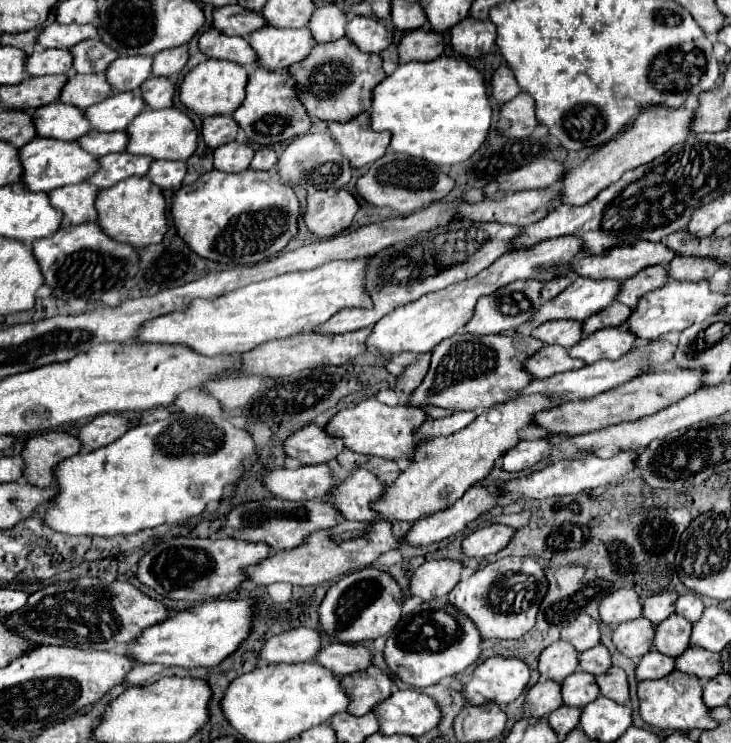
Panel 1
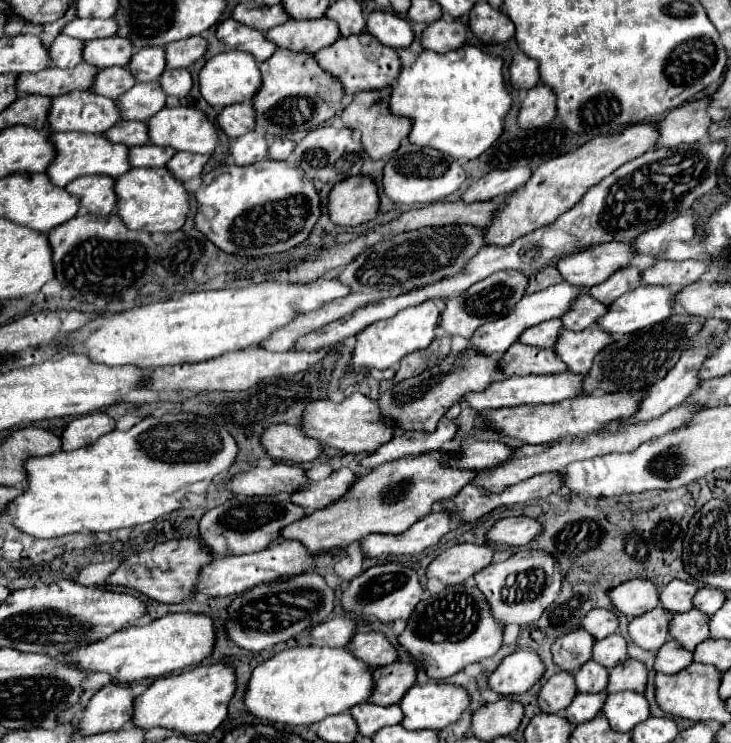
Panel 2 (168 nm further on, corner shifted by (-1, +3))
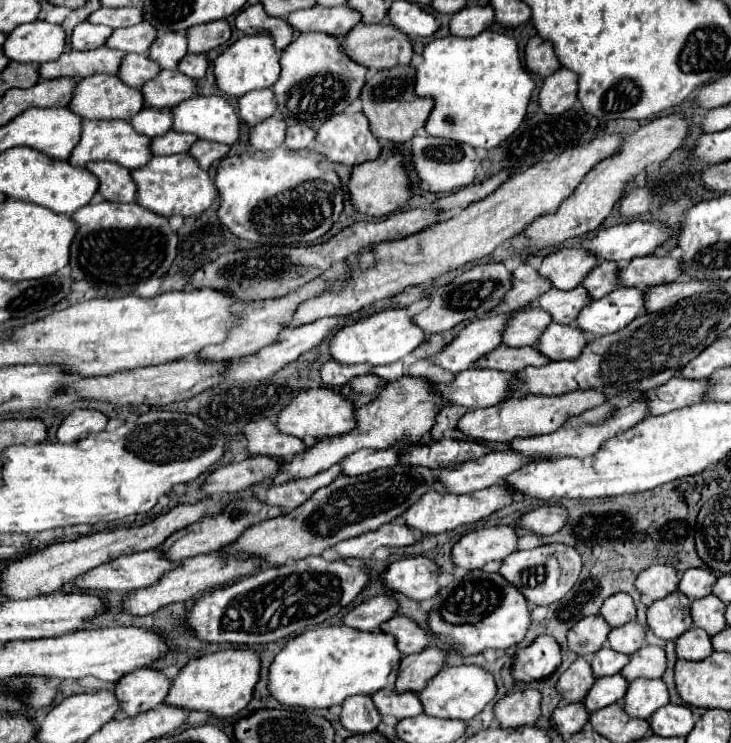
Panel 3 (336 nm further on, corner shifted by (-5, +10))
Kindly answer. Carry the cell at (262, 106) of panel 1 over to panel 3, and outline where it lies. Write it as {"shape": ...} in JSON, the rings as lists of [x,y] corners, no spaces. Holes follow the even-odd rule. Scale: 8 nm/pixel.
{"shape":[[[301,33],[281,53],[281,77],[271,89],[283,117],[295,117],[295,121],[327,121],[329,117],[343,113],[359,97],[365,75],[367,67],[345,55],[337,37],[327,33]]]}

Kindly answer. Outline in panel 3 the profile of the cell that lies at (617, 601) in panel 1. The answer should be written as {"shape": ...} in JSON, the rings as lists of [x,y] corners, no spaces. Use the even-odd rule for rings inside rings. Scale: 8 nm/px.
{"shape":[[[651,565],[649,569],[641,571],[635,585],[639,593],[655,599],[663,599],[677,591],[679,585],[679,571],[673,565]]]}

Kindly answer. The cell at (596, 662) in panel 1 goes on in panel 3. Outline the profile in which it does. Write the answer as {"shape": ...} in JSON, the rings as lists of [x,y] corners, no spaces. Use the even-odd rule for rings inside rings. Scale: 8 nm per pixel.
{"shape":[[[629,621],[621,627],[615,627],[609,633],[609,647],[617,649],[619,653],[635,653],[645,645],[645,627],[637,621]]]}

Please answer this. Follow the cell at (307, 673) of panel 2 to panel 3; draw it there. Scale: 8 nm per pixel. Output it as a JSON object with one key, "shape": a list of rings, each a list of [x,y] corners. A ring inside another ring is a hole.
{"shape":[[[329,625],[309,629],[287,641],[283,651],[273,659],[269,669],[269,693],[283,705],[303,707],[303,709],[321,709],[331,705],[341,705],[347,697],[353,695],[373,695],[379,689],[393,687],[397,679],[397,667],[401,663],[401,653],[393,635],[383,631],[359,631],[347,625]]]}

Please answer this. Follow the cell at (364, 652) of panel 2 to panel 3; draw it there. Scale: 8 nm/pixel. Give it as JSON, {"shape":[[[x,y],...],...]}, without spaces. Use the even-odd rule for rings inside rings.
{"shape":[[[395,615],[385,625],[381,625],[381,631],[393,633],[397,637],[397,647],[403,655],[419,653],[431,643],[431,635],[427,635],[411,617]]]}

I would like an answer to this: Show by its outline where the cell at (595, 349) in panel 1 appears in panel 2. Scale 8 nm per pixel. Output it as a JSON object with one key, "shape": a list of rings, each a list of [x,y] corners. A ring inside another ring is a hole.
{"shape":[[[593,324],[583,332],[563,330],[557,340],[555,352],[571,372],[589,372],[593,366],[593,358],[609,344],[613,344],[613,336],[601,326]]]}

